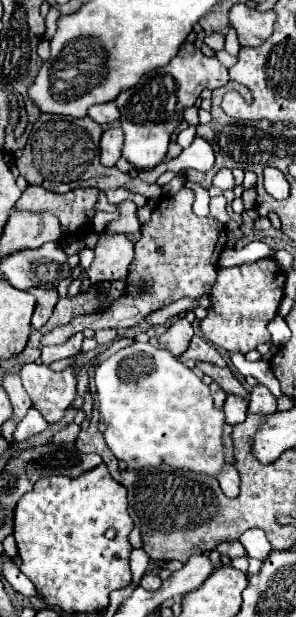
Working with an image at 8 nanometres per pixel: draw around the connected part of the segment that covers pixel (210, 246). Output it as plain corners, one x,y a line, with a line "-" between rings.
184,187
178,195
168,197
162,195
152,217
142,225
142,237
134,245
136,255
130,263
130,273
126,277
128,295
118,299
108,307
108,311
98,315
80,315
72,319
68,325
54,327
46,333
40,343
42,345
60,345
66,343
74,333
84,329
126,329
140,323
148,313
158,311
182,297
202,297
212,291
218,257
224,251
226,243
226,227
214,217
196,217
192,211
194,191

